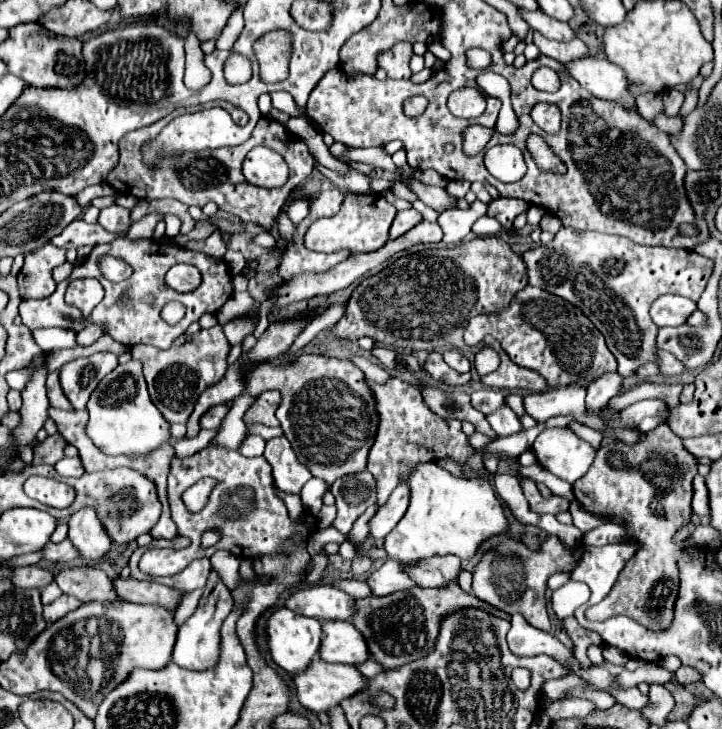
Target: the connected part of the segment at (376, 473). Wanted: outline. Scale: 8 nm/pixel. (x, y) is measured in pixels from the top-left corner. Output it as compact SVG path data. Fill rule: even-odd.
M389 377L387 383L379 385L371 379L365 379L367 387L371 389L371 395L375 397L375 411L379 413L379 429L375 435L375 445L371 447L369 459L367 459L367 471L375 477L377 483L377 503L379 507L387 501L391 491L401 483L401 475L407 473L407 465L415 465L419 461L453 461L461 465L465 479L475 477L489 477L489 471L483 469L483 473L475 473L467 465L467 453L471 453L471 445L467 441L467 435L461 429L459 419L441 419L435 413L431 413L417 387L411 383L401 381L399 377Z

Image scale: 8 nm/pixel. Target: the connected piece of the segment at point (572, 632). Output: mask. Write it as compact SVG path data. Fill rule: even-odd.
M569 617L569 619L563 619L563 627L567 629L567 635L571 637L575 649L573 654L583 667L591 666L591 661L587 656L587 649L591 645L603 645L603 639L597 635L597 633L591 633L587 629L583 629L575 617Z

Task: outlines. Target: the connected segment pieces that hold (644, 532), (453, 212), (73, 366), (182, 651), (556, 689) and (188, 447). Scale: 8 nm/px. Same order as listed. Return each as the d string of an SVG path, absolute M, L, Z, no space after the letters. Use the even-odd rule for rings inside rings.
M661 423L651 433L645 433L641 443L635 447L627 447L621 441L609 441L599 447L591 469L579 481L573 483L575 499L583 505L583 509L589 509L589 511L595 511L601 515L621 517L627 523L625 529L629 529L637 535L641 549L625 563L625 567L621 569L617 583L613 585L609 595L599 605L595 605L587 611L589 621L605 621L615 615L629 615L649 629L665 629L671 623L673 605L675 605L677 587L679 587L679 575L677 575L675 561L679 555L691 553L691 549L685 549L685 547L689 547L689 543L677 545L671 541L671 537L683 523L689 523L691 495L693 495L691 481L695 475L697 475L695 457L683 449L681 439L669 429L667 423Z
M478 199L473 201L467 209L447 209L439 215L437 223L443 229L443 243L457 245L461 243L469 233L473 223L487 213L487 205Z
M95 353L91 357L75 359L59 369L61 387L73 409L85 409L85 403L97 383L117 367L115 353Z
M211 571L209 579L207 579L205 593L203 593L203 597L199 601L199 607L179 627L177 643L175 643L171 661L179 663L185 669L195 669L195 671L203 671L203 669L213 667L217 663L217 659L219 659L219 627L221 627L223 619L227 617L227 613L231 611L231 607L233 607L233 595L223 585L223 581L219 579L219 575L215 571Z
M565 675L565 677L561 677L561 679L543 683L541 693L547 695L547 697L551 697L551 699L561 699L563 693L565 693L567 689L571 689L571 687L587 687L587 685L583 685L583 681L581 681L579 677L569 677L569 675Z
M217 427L217 429L211 429L211 431L201 429L201 431L199 431L199 435L197 435L197 437L193 437L193 439L189 439L189 437L179 439L179 441L173 445L175 455L179 455L179 457L187 457L187 455L197 453L199 449L203 449L203 447L211 441L211 437L215 437L219 431L221 431L219 427Z

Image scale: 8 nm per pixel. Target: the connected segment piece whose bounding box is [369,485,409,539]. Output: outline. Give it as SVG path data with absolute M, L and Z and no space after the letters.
M399 485L393 495L389 497L389 501L377 509L377 513L369 519L369 535L375 537L375 539L385 539L393 527L399 523L399 519L405 515L405 509L407 509L407 503L409 503L409 493L407 493L407 487Z

